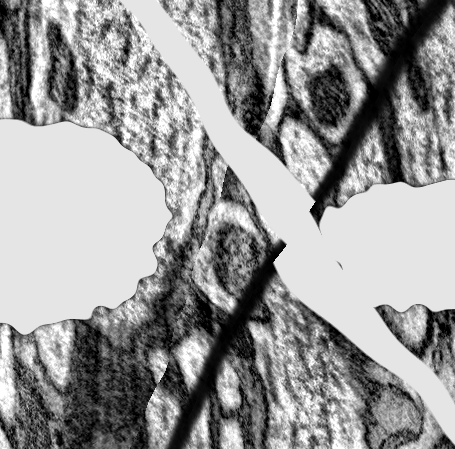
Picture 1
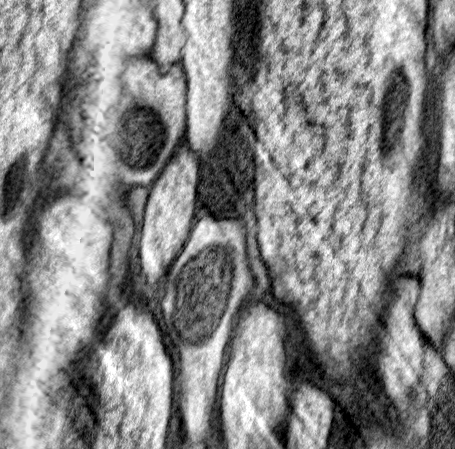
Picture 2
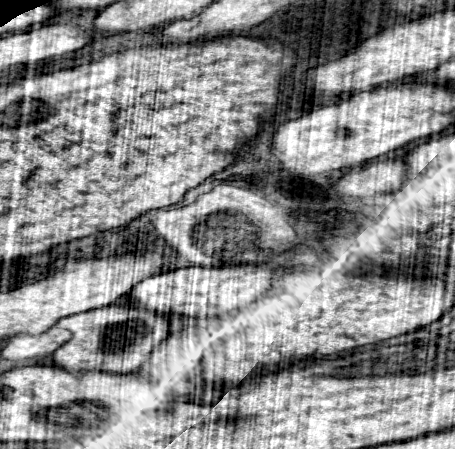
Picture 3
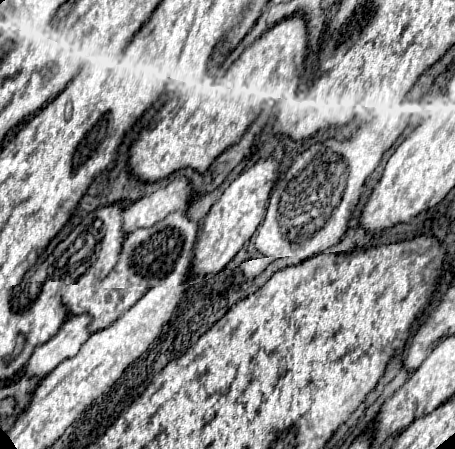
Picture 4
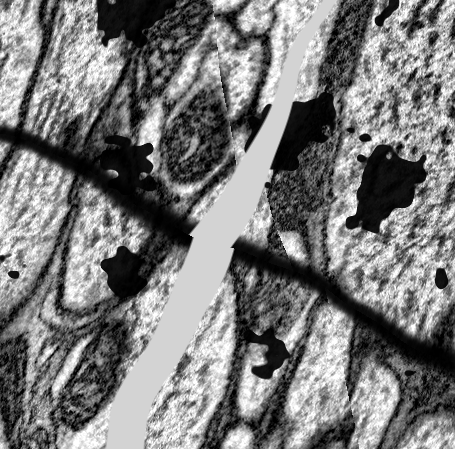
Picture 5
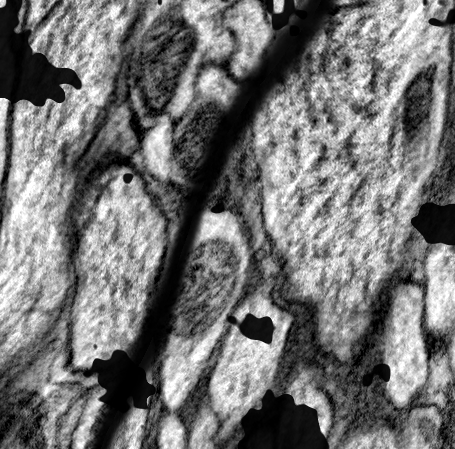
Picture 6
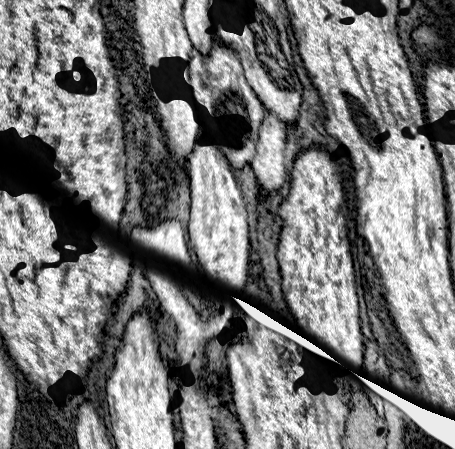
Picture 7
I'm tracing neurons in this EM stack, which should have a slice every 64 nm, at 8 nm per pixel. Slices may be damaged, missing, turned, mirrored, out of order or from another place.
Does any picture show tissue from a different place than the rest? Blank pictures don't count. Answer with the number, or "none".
none

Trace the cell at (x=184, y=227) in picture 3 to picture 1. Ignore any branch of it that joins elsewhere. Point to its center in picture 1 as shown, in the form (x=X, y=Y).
(x=234, y=273)

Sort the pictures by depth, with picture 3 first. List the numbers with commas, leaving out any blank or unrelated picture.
3, 1, 7, 4, 2, 5, 6

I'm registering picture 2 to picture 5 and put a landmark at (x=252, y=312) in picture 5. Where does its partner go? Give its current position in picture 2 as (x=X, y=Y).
(x=174, y=332)

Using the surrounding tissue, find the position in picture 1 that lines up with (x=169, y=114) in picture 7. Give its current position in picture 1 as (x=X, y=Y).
(x=270, y=52)

